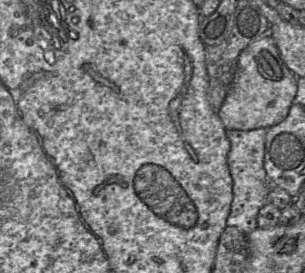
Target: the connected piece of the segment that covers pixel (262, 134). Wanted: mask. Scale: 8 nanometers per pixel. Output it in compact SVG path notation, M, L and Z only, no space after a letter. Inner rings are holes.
M265 128L253 130L226 129L226 135L230 142L227 164L233 182L233 198L226 222L227 226L237 227L244 234L249 234L258 227L259 210L268 203L271 183L264 169L266 132L267 129Z

